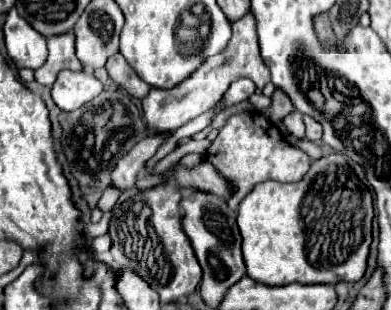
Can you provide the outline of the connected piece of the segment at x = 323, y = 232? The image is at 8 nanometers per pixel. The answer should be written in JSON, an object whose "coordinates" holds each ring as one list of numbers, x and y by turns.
{"coordinates":[[339,152,315,160,303,180,293,184,261,182,239,204,237,224,243,236,243,258,247,274,267,286,285,284,337,284,359,282,367,270,367,254,371,246,373,196,357,178,347,158]]}

